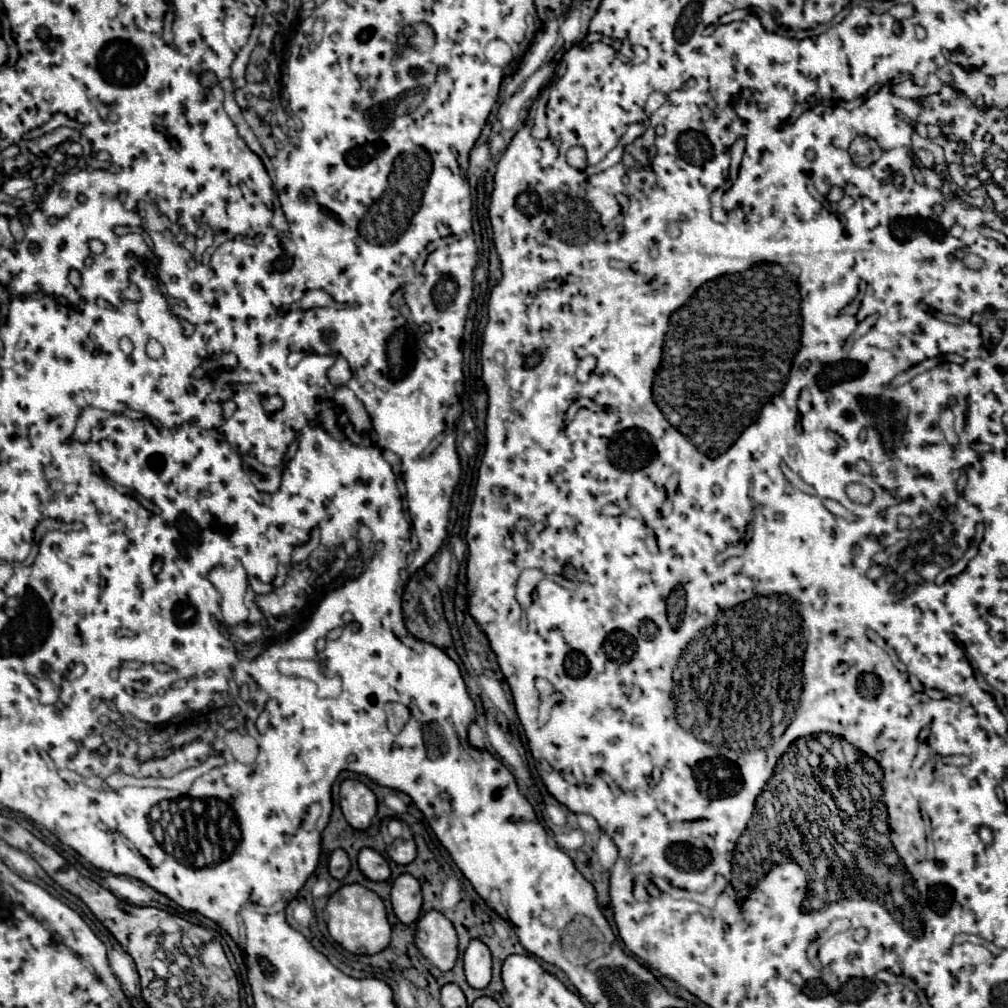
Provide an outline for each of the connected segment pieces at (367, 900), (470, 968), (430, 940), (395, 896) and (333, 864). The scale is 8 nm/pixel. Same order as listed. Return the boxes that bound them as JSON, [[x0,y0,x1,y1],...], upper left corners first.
[[326,883,390,955],[464,939,492,989],[416,911,458,971],[392,873,422,925],[328,849,350,879]]

